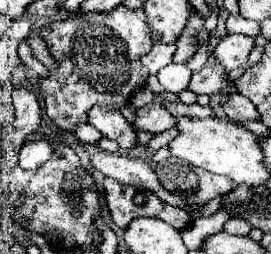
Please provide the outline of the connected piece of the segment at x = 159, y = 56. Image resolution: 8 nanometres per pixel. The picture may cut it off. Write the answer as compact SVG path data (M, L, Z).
M153 44L151 52L141 56L141 64L151 74L157 74L163 66L167 66L171 62L173 54L175 54L175 44Z

